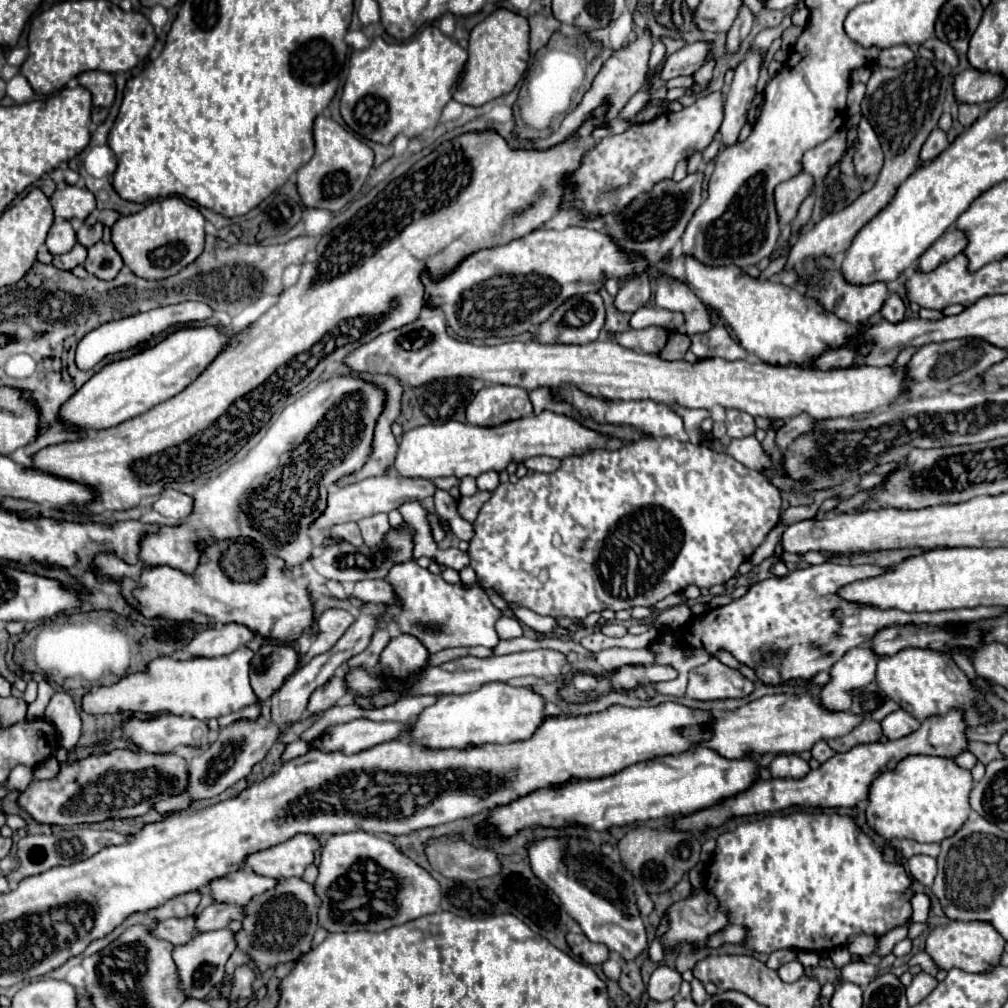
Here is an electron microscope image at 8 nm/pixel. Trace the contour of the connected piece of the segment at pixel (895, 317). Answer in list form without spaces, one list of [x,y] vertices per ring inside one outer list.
[[[892,294],[886,300],[886,304],[882,306],[882,310],[880,310],[882,318],[886,318],[888,322],[900,322],[900,320],[904,320],[904,312],[906,312],[906,306],[904,306],[904,302],[902,302],[902,298],[898,294]]]

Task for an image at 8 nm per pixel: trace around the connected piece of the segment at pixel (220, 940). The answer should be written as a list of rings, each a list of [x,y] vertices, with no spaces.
[[[222,928],[214,932],[204,932],[196,938],[192,938],[188,944],[176,946],[172,956],[180,972],[180,986],[190,998],[204,998],[222,978],[224,978],[224,966],[230,954],[236,950],[236,936],[232,930]]]

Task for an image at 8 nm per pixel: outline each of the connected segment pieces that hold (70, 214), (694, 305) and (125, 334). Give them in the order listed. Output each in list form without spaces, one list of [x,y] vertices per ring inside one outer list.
[[[62,186],[52,194],[54,214],[64,220],[80,220],[84,222],[86,216],[96,208],[94,194],[88,188],[78,186]]]
[[[658,276],[654,284],[656,306],[682,312],[686,316],[686,334],[708,332],[712,328],[706,306],[686,284],[680,284],[680,280],[672,280],[670,276]]]
[[[180,302],[174,306],[164,306],[164,308],[154,308],[150,312],[138,314],[138,316],[130,316],[130,318],[122,318],[118,322],[108,322],[102,324],[100,328],[88,332],[82,342],[78,344],[76,350],[76,364],[80,370],[90,370],[92,366],[96,366],[102,358],[106,358],[108,354],[114,352],[124,352],[130,350],[134,346],[138,346],[140,342],[146,342],[148,338],[176,326],[176,324],[186,324],[186,322],[196,322],[196,320],[208,320],[212,316],[212,308],[208,308],[208,304],[200,304],[200,302]]]

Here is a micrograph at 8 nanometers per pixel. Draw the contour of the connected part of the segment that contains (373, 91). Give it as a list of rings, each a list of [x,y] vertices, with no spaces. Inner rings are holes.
[[[436,24],[426,26],[408,42],[388,44],[382,38],[374,38],[366,50],[352,52],[350,56],[350,72],[348,72],[342,100],[340,100],[342,118],[358,136],[380,142],[380,144],[390,144],[398,134],[404,134],[408,138],[420,136],[426,130],[436,128],[442,108],[452,98],[456,80],[466,60],[468,60],[468,52],[456,40],[442,34]]]

